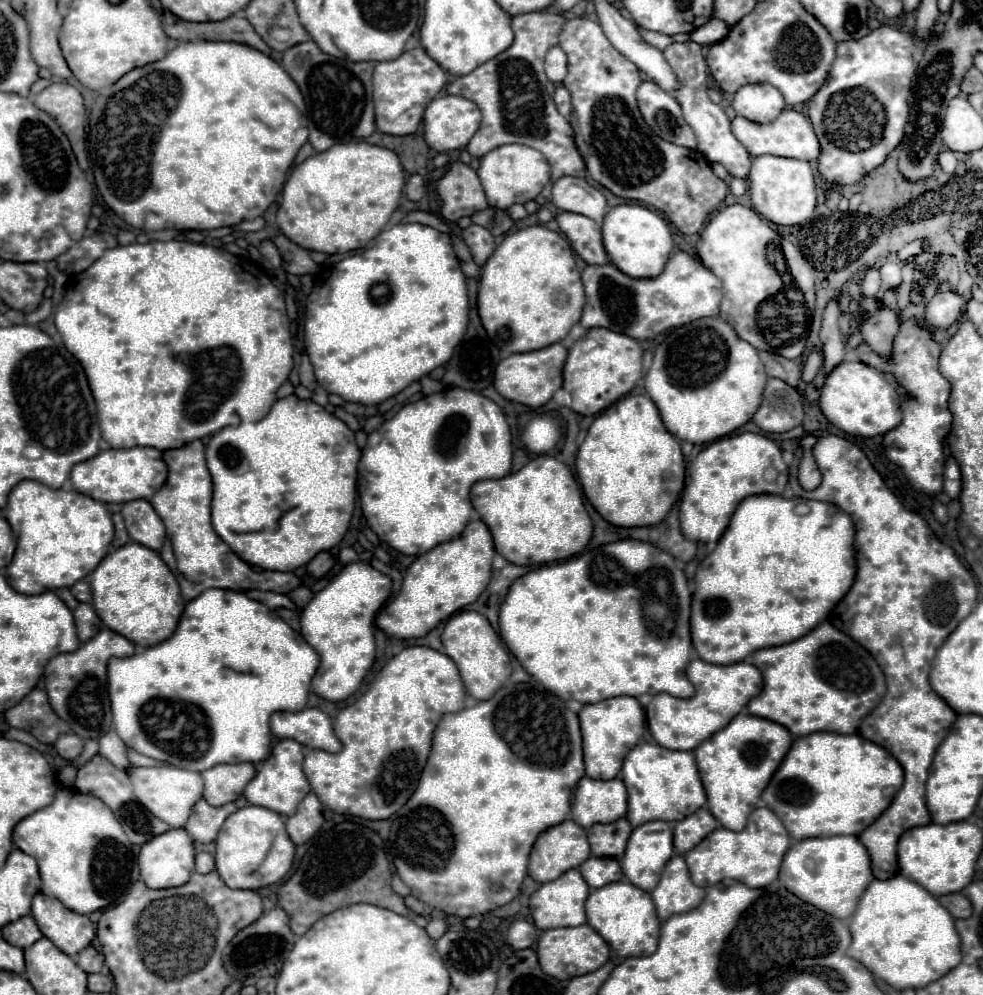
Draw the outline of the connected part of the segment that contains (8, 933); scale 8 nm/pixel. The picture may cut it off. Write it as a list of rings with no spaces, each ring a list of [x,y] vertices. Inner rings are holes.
[[[25,915],[25,917],[17,919],[15,923],[5,925],[1,929],[1,933],[7,939],[7,943],[11,943],[15,947],[21,947],[21,949],[33,945],[35,941],[39,941],[43,937],[37,923],[35,923],[35,919],[31,915]]]

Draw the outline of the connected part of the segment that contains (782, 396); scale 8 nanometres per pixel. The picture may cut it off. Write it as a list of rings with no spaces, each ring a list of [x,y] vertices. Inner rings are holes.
[[[769,379],[765,387],[765,397],[753,423],[765,433],[785,433],[803,421],[803,401],[795,387],[787,385],[781,379]],[[777,393],[777,395],[773,395]]]

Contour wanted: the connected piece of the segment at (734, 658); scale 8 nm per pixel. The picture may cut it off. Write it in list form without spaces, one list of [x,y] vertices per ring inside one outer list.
[[[753,495],[753,497],[743,499],[743,503],[739,503],[735,515],[731,517],[727,531],[719,539],[717,549],[701,561],[701,567],[695,573],[697,589],[693,593],[693,607],[691,607],[691,641],[693,641],[697,655],[703,661],[715,663],[715,665],[731,665],[731,663],[743,661],[747,655],[751,655],[757,649],[791,643],[791,641],[807,635],[811,629],[815,629],[829,615],[829,611],[841,601],[841,597],[849,591],[849,587],[855,579],[855,551],[853,551],[855,529],[853,529],[849,515],[841,513],[831,503],[821,503],[821,501],[811,501],[811,511],[807,515],[797,515],[795,505],[797,503],[793,499],[785,499],[779,495]]]

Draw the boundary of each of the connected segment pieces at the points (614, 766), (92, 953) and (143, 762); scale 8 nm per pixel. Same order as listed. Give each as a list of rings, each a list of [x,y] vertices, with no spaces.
[[[613,697],[595,705],[585,705],[579,711],[579,723],[583,733],[583,755],[587,777],[615,779],[621,771],[627,751],[631,751],[631,747],[635,747],[643,735],[645,713],[635,697]]]
[[[93,945],[85,947],[85,949],[75,957],[75,961],[77,961],[77,965],[79,965],[83,971],[87,971],[87,973],[99,973],[99,971],[103,969],[103,965],[105,965],[103,955],[101,955]]]
[[[127,749],[127,757],[129,757],[129,763],[131,763],[133,767],[153,767],[153,765],[157,765],[155,759],[145,757],[145,755],[141,755],[141,753],[133,751],[133,749]]]

